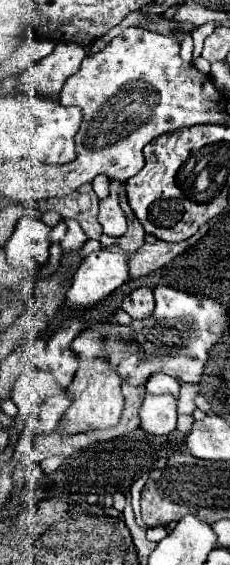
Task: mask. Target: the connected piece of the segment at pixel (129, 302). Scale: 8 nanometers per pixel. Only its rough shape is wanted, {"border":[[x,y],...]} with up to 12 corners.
{"border":[[139,287],[127,295],[121,309],[133,319],[155,311],[153,289]]}

